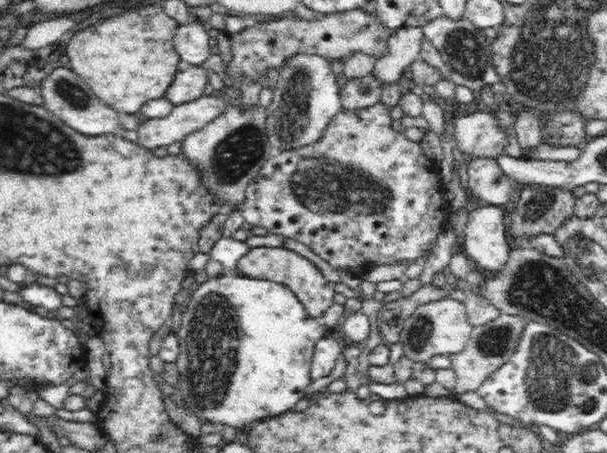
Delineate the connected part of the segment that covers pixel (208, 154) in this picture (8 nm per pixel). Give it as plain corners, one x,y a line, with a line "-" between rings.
260,106
252,110
234,107
181,142
179,156
194,170
198,188
202,188
223,212
241,212
249,184
259,176
265,162
269,162
272,152
265,135
266,116
266,109

